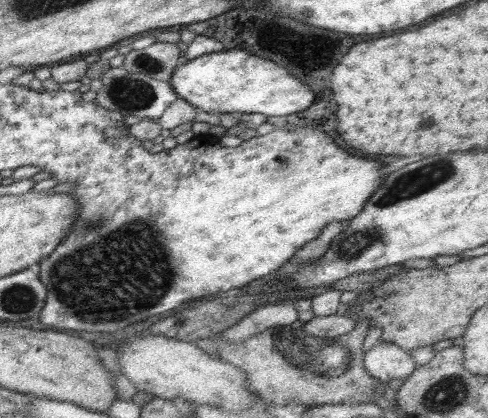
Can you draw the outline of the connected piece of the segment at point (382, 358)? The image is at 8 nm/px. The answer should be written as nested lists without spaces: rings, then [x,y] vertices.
[[[377,341],[364,352],[362,363],[369,376],[387,383],[389,380],[407,378],[416,367],[413,359],[399,346]]]

